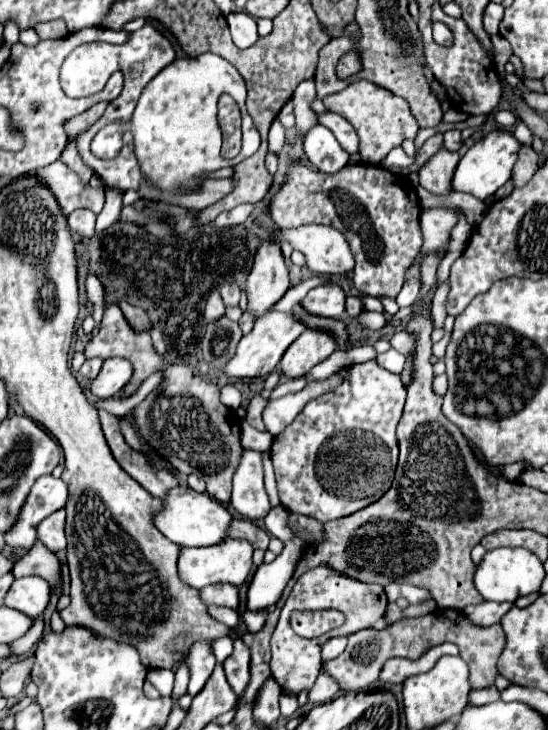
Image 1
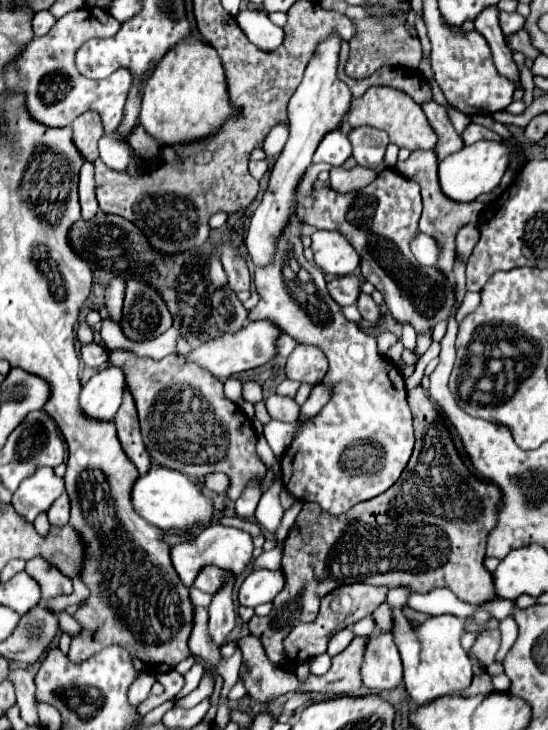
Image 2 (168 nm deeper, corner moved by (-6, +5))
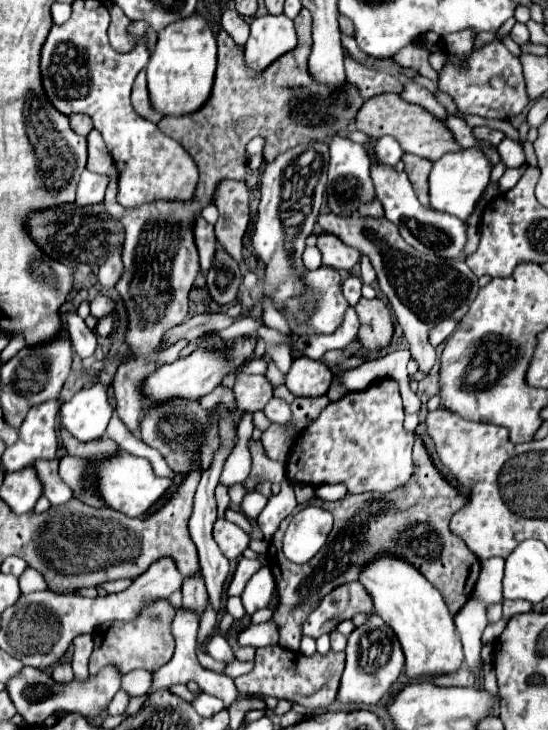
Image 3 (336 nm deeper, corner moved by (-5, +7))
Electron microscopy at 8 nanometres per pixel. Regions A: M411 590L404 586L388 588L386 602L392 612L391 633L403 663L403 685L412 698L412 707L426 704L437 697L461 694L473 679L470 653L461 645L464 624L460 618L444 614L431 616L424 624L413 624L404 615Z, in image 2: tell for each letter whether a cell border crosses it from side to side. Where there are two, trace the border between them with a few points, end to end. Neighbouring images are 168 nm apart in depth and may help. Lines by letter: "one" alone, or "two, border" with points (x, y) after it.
A: one

